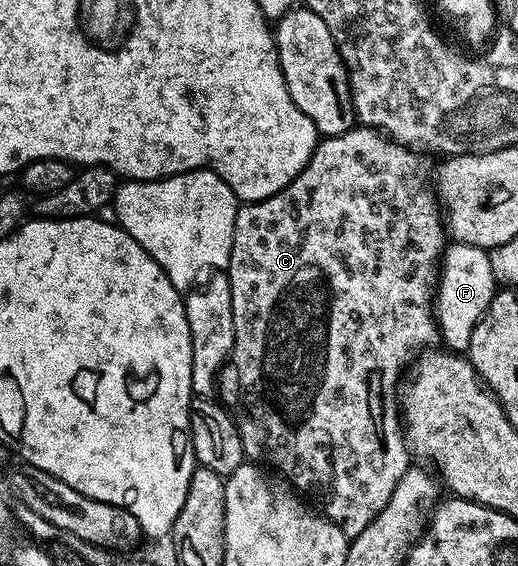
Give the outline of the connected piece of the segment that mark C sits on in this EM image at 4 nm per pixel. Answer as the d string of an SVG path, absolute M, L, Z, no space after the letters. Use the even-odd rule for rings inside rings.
M356 125L342 135L323 138L306 168L280 193L261 199L258 203L242 203L236 213L228 266L236 337L228 363L231 368L234 366L238 391L228 392L225 402L238 427L245 458L267 468L275 467L280 474L286 475L285 482L295 492L303 496L311 495L319 503L317 506L321 514L334 522L345 533L347 540L354 539L364 533L368 525L372 525L384 505L388 505L396 485L400 485L400 477L404 477L404 473L412 466L400 414L398 378L406 366L407 370L419 356L437 348L440 343L438 320L434 318L433 306L436 272L440 267L442 252L448 246L448 232L440 204L432 190L431 168L429 171L422 159L425 158L419 152L387 139L381 131Z

